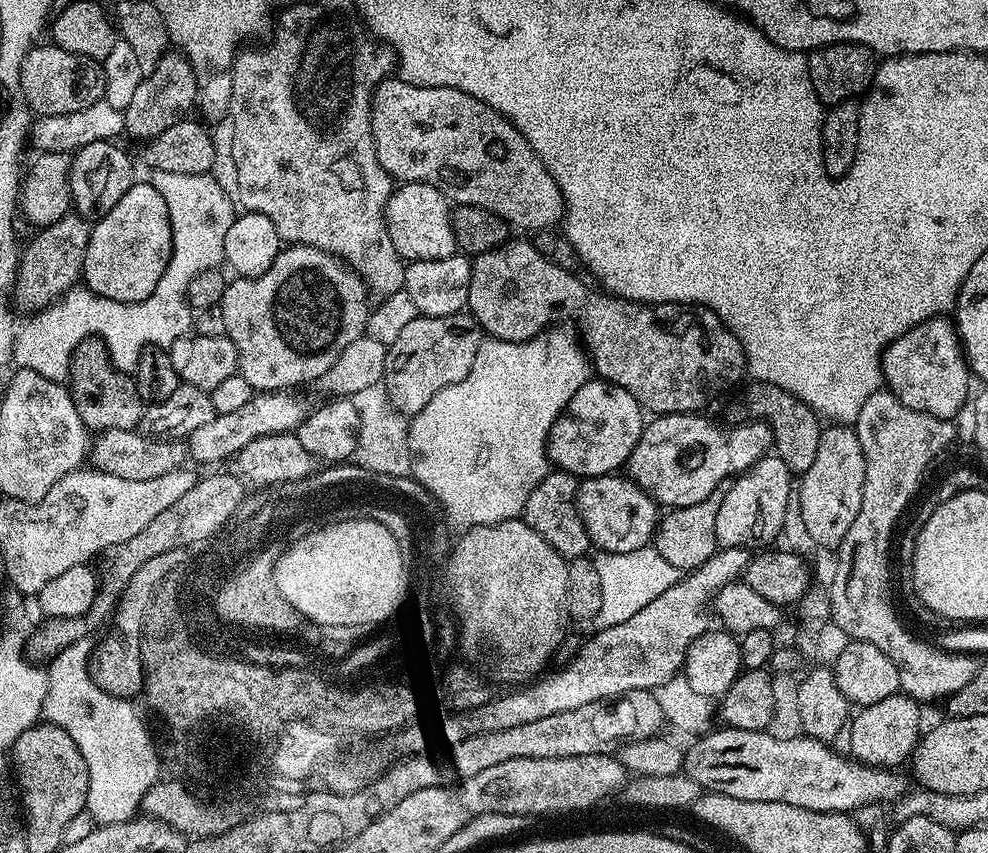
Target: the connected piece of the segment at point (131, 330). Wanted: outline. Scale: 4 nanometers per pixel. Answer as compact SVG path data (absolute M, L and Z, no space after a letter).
M152 172L150 182L162 194L162 202L166 202L172 231L170 262L162 278L158 278L158 286L145 300L129 304L102 298L87 286L72 288L56 301L54 310L41 310L29 319L32 321L28 324L28 336L32 341L13 346L13 361L19 367L34 370L34 374L42 374L42 378L64 382L72 371L72 353L89 338L103 340L112 367L135 370L145 348L168 350L175 340L189 335L194 324L194 309L188 302L190 282L198 274L224 264L226 233L238 215L230 192L228 197L227 190L214 177Z

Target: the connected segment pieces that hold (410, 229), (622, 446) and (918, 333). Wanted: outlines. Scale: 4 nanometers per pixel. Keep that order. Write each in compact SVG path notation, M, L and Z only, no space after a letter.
M422 182L401 183L384 207L384 217L390 242L394 242L394 250L398 250L405 262L437 260L457 255L450 201L434 186Z
M590 378L568 400L568 407L557 415L556 424L548 436L548 458L559 471L569 472L577 478L590 476L606 476L616 474L627 465L634 446L642 438L646 423L645 409L634 398L634 394L626 394L622 386L611 384L608 380Z
M947 317L927 320L900 335L894 343L888 344L881 364L887 389L912 410L928 413L939 420L952 420L969 399L971 369L955 323Z

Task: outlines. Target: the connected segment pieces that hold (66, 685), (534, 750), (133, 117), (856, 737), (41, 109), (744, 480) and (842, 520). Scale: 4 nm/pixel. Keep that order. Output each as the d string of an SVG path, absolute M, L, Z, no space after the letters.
M93 637L78 639L49 661L46 668L48 680L42 716L47 723L57 725L64 730L78 746L79 753L86 762L88 776L85 811L91 816L95 825L104 826L135 817L150 786L157 783L159 779L160 762L154 742L131 705L133 703L125 697L112 695L102 690L92 680L88 672L88 662L95 645Z
M630 690L615 700L590 702L586 706L578 706L578 710L550 714L550 718L526 722L526 726L514 726L514 730L494 730L466 738L455 745L452 764L456 767L455 775L465 780L510 758L570 758L599 752L608 754L613 751L612 744L645 740L657 735L661 731L660 724L664 723L664 714L651 691Z
M176 50L164 53L158 66L141 79L138 90L134 90L134 98L122 110L124 113L124 132L132 135L139 142L152 140L162 130L170 130L170 126L185 119L188 112L197 103L196 75L190 66L188 57Z
M901 691L894 693L890 698L882 698L882 702L863 705L857 711L860 713L857 716L855 713L847 725L851 759L867 764L869 768L896 770L907 765L922 737L920 708L921 701L913 696L905 696Z
M40 42L22 58L20 94L36 116L74 114L74 110L86 110L86 106L104 99L104 69L97 61L70 54L57 44Z
M777 454L760 459L754 467L741 473L728 487L718 508L715 536L721 547L757 548L768 546L781 535L788 492L793 484L793 473Z
M845 425L841 430L821 431L818 450L804 482L806 528L821 549L837 549L861 509L865 456L861 455L853 430Z

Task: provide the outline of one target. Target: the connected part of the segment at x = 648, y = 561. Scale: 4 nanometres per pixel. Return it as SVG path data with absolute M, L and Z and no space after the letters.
M652 546L642 550L630 550L626 554L597 551L591 559L601 582L600 616L612 616L608 618L613 621L625 620L638 614L642 606L650 606L650 602L654 602L658 594L670 590L670 586L674 586L674 582L678 582L682 575L681 569L670 566L670 562L666 562L666 558L662 558L662 554L658 554Z

